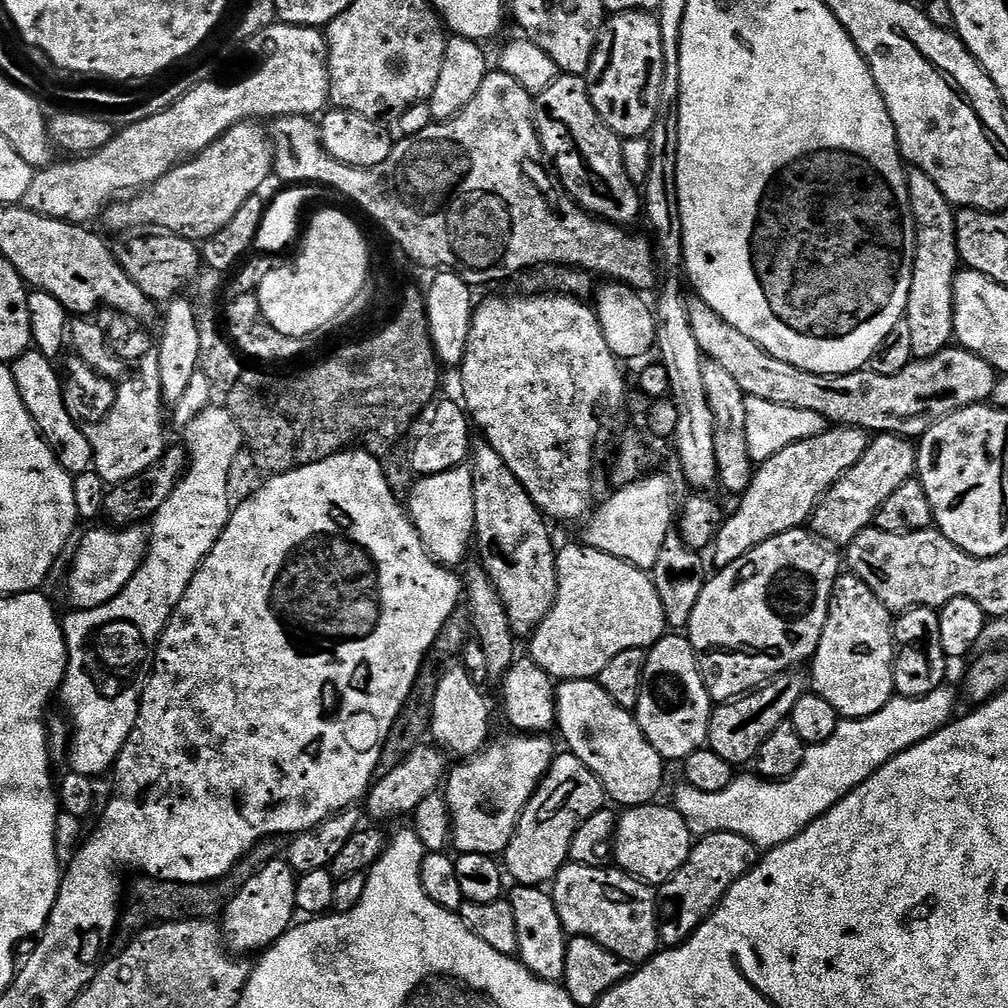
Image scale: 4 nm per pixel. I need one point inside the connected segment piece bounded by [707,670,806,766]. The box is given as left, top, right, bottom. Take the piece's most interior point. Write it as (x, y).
(738, 727)

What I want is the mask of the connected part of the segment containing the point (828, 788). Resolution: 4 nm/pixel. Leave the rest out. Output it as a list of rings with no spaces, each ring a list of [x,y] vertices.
[[[942,686],[925,696],[911,698],[899,694],[893,695],[886,706],[873,716],[861,720],[845,719],[840,722],[836,732],[824,744],[814,744],[804,749],[802,766],[788,780],[766,780],[755,774],[749,776],[737,775],[726,790],[718,790],[718,794],[702,794],[702,790],[694,790],[694,786],[683,782],[677,783],[674,807],[682,814],[688,823],[693,837],[709,836],[715,832],[742,834],[757,849],[767,850],[785,844],[802,831],[806,825],[813,824],[819,816],[831,810],[846,794],[850,794],[860,784],[865,784],[886,762],[890,762],[898,754],[918,746],[926,738],[934,735],[939,728],[952,723],[956,712],[956,692],[949,686]]]

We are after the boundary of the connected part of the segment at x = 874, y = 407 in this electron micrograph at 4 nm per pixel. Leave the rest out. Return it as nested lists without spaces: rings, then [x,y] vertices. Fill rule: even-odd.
[[[696,298],[691,301],[690,315],[690,330],[694,330],[694,338],[698,338],[701,352],[707,359],[718,362],[718,366],[723,366],[732,375],[734,382],[742,386],[745,397],[763,398],[765,402],[776,402],[778,406],[792,406],[794,410],[814,410],[814,414],[822,414],[822,418],[826,418],[832,426],[860,428],[869,434],[919,438],[942,418],[963,408],[991,401],[996,389],[998,373],[990,366],[990,362],[959,346],[943,348],[938,354],[925,360],[913,359],[912,363],[906,366],[906,370],[902,370],[896,376],[874,374],[871,370],[841,376],[823,376],[774,358],[766,350],[762,350],[762,346],[734,330],[717,312],[710,310],[710,306],[706,306],[704,300]]]

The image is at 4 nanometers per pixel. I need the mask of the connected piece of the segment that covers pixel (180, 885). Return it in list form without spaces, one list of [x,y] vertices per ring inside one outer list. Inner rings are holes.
[[[289,827],[289,835],[285,832],[264,832],[264,836],[256,836],[256,840],[252,840],[252,844],[248,844],[248,848],[244,848],[244,852],[240,852],[240,856],[236,856],[236,860],[232,860],[232,864],[228,864],[228,868],[220,872],[220,876],[208,876],[208,880],[172,880],[172,876],[140,869],[133,871],[132,878],[128,880],[124,874],[125,865],[114,862],[110,870],[110,878],[112,879],[112,891],[120,900],[118,906],[120,922],[118,932],[108,932],[108,941],[115,941],[119,936],[119,939],[122,938],[121,941],[127,942],[136,933],[143,932],[149,925],[169,924],[172,920],[212,920],[219,917],[225,907],[222,901],[216,900],[216,896],[224,896],[220,888],[232,888],[239,892],[246,877],[259,867],[260,862],[257,862],[256,859],[260,855],[268,858],[279,853],[276,851],[280,847],[280,851],[285,847],[289,837],[294,837],[298,833],[297,829]],[[208,884],[218,884],[220,888],[206,888]]]

